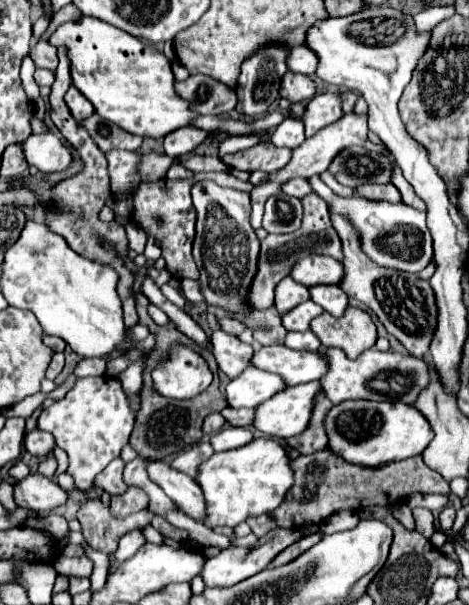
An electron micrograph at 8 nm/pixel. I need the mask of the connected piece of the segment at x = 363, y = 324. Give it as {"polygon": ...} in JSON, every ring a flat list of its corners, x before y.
{"polygon":[[348,307,338,319,330,313,322,313,310,323,310,329,324,347,338,347,350,359,356,359,376,343,376,325,370,315,358,307]]}

